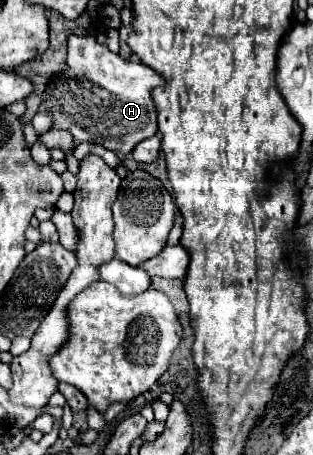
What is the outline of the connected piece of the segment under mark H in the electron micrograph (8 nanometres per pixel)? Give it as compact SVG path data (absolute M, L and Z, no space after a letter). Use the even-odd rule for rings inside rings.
M68 36L68 56L66 68L52 76L44 90L44 106L52 116L52 130L66 130L72 134L74 146L82 142L96 142L104 148L116 152L120 160L134 150L134 146L146 138L156 136L156 108L150 98L150 90L162 86L162 76L156 74L152 68L144 66L142 62L126 62L118 54L112 54L104 44L98 44L92 36ZM108 90L112 96L104 96Z

